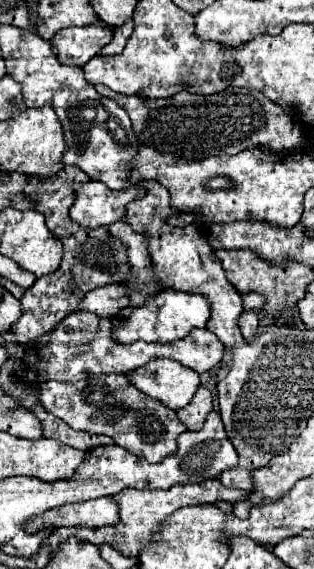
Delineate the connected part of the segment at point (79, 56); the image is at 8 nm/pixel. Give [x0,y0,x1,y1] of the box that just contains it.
[52,20,112,66]

